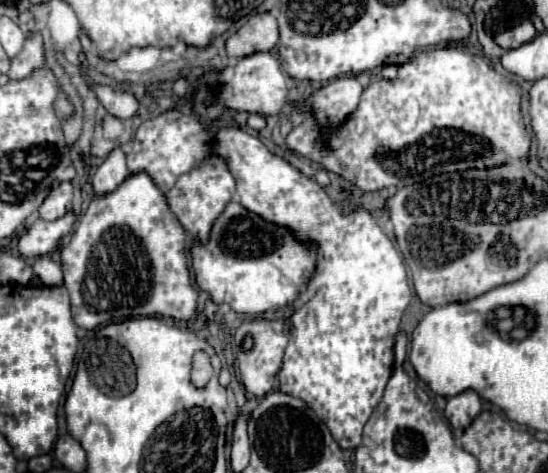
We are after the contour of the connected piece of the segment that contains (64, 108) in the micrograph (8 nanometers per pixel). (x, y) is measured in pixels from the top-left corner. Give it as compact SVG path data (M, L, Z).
M59 92L59 98L55 102L55 112L57 112L57 116L69 116L69 114L73 114L71 102L67 100L67 96L63 92Z

